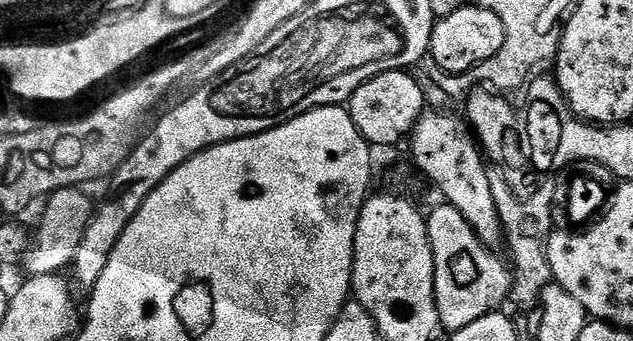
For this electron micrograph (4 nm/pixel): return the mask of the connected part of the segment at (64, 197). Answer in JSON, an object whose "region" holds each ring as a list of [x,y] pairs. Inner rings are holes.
{"region":[[[79,187],[59,189],[46,198],[47,210],[39,221],[39,230],[34,230],[33,240],[21,262],[30,276],[62,274],[77,255],[77,247],[81,247],[81,239],[90,227],[93,216],[93,204],[83,191]]]}

